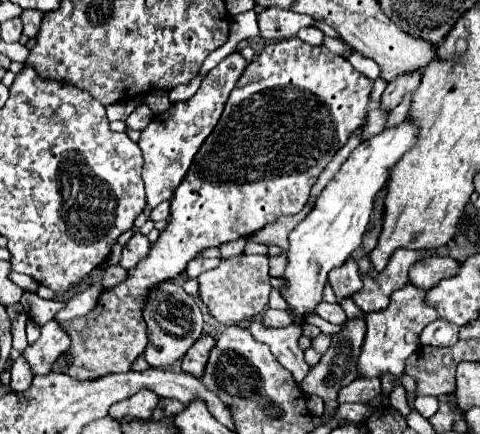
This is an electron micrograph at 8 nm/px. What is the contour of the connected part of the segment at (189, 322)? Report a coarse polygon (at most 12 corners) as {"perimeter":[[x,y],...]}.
{"perimeter":[[174,282],[148,294],[144,358],[172,366],[204,334],[202,302]]}

